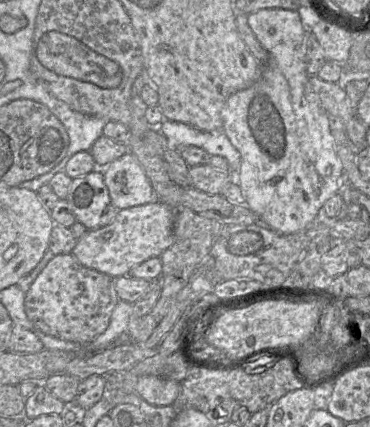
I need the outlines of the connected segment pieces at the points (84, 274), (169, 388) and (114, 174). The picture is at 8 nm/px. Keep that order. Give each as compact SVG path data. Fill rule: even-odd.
M72 253L54 255L26 292L26 315L47 335L78 343L90 342L105 332L119 301L115 279L84 267Z
M145 375L138 378L135 391L151 405L168 406L178 398L181 382L155 375Z
M131 152L109 164L104 181L110 199L118 210L145 205L155 200L149 178Z

